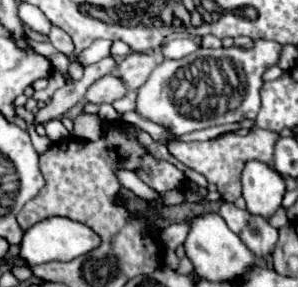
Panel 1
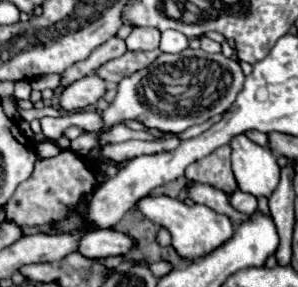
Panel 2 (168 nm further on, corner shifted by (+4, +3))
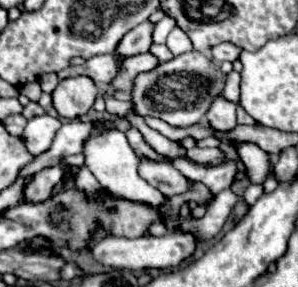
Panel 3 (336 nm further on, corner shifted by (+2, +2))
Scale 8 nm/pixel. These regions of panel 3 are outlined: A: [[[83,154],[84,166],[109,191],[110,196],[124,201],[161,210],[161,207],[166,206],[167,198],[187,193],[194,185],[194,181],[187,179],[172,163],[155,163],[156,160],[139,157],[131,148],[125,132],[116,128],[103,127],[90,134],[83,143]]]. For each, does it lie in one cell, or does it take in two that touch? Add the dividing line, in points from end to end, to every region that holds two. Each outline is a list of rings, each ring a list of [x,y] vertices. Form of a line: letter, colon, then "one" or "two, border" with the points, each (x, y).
A: two, border (143, 158), (137, 166), (137, 172), (167, 197)

